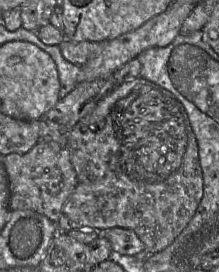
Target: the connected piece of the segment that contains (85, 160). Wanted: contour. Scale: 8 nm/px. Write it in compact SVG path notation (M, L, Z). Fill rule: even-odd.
M140 76L114 87L99 100L94 109L70 131L68 150L77 175L77 185L65 203L57 221L59 232L67 233L72 229L95 229L101 233L114 227L127 228L134 231L144 243L145 252L156 254L166 249L180 235L193 218L202 199L203 173L200 165L198 143L184 106L170 91Z

